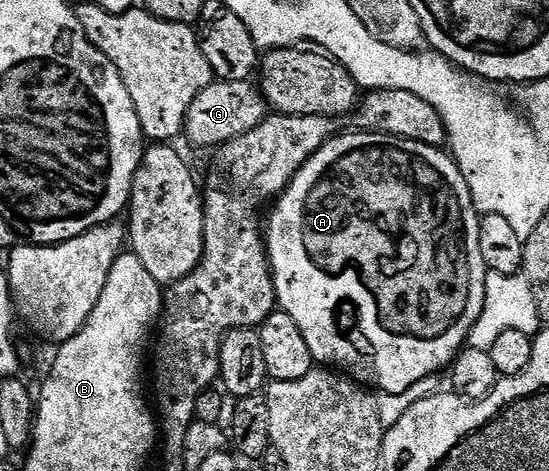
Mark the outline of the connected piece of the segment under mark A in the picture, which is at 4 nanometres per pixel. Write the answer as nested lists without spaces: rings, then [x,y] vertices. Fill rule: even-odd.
[[[338,133],[336,136],[330,138],[329,141],[323,144],[323,148],[319,148],[319,152],[315,152],[315,156],[311,156],[311,160],[307,160],[307,164],[303,164],[303,168],[299,168],[297,175],[289,181],[288,188],[276,199],[275,205],[277,207],[270,212],[269,222],[267,218],[267,221],[264,223],[265,248],[269,256],[269,268],[273,272],[273,287],[277,293],[277,306],[280,307],[284,314],[291,316],[291,320],[295,320],[295,324],[299,324],[299,332],[303,332],[303,340],[307,340],[307,348],[311,348],[311,356],[314,363],[320,364],[325,368],[332,368],[334,371],[348,376],[352,381],[360,384],[362,387],[372,388],[374,391],[382,394],[407,392],[407,388],[411,388],[411,384],[419,384],[419,380],[440,375],[440,370],[444,366],[446,369],[452,363],[462,347],[466,345],[471,328],[477,323],[479,316],[483,312],[483,304],[485,303],[485,276],[487,271],[483,264],[483,256],[479,252],[479,228],[481,227],[479,215],[476,208],[473,207],[471,192],[467,188],[467,180],[461,175],[461,170],[458,168],[457,163],[453,161],[452,157],[444,149],[436,146],[428,146],[427,144],[419,144],[415,140],[396,138],[390,134],[348,133]]]

